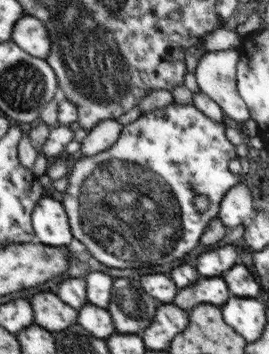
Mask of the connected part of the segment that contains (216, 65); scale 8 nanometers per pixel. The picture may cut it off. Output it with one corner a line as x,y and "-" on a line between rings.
234,48
206,52
198,60
194,74
199,90
215,100
228,118
240,123
251,114
237,89
239,59
240,51

